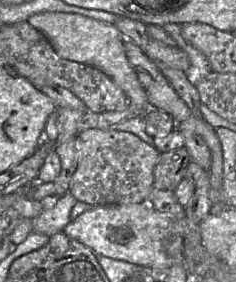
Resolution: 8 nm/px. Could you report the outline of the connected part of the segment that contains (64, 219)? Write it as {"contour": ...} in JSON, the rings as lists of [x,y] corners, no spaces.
{"contour":[[[69,191],[61,197],[55,194],[44,198],[40,201],[43,205],[43,211],[31,220],[33,232],[51,236],[55,233],[63,231],[64,227],[72,219],[75,219],[71,217],[71,210],[77,201],[78,200]]]}

